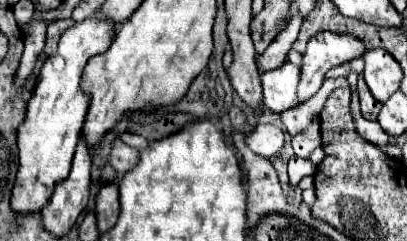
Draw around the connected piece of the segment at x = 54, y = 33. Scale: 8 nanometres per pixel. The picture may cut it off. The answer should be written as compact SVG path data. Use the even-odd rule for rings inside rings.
M71 18L56 20L49 24L49 28L47 28L47 44L45 44L45 54L47 54L47 56L51 56L51 54L57 50L57 42L59 42L61 34L63 34L65 30L73 28L75 25L76 22Z

